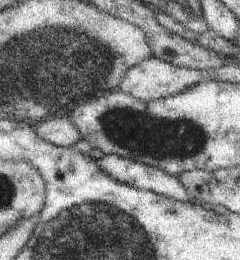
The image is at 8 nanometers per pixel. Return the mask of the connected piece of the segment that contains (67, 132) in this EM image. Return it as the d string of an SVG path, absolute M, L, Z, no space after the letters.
M68 116L50 117L33 127L50 144L68 147L72 144L78 144L82 140L82 134L80 134L78 126Z

